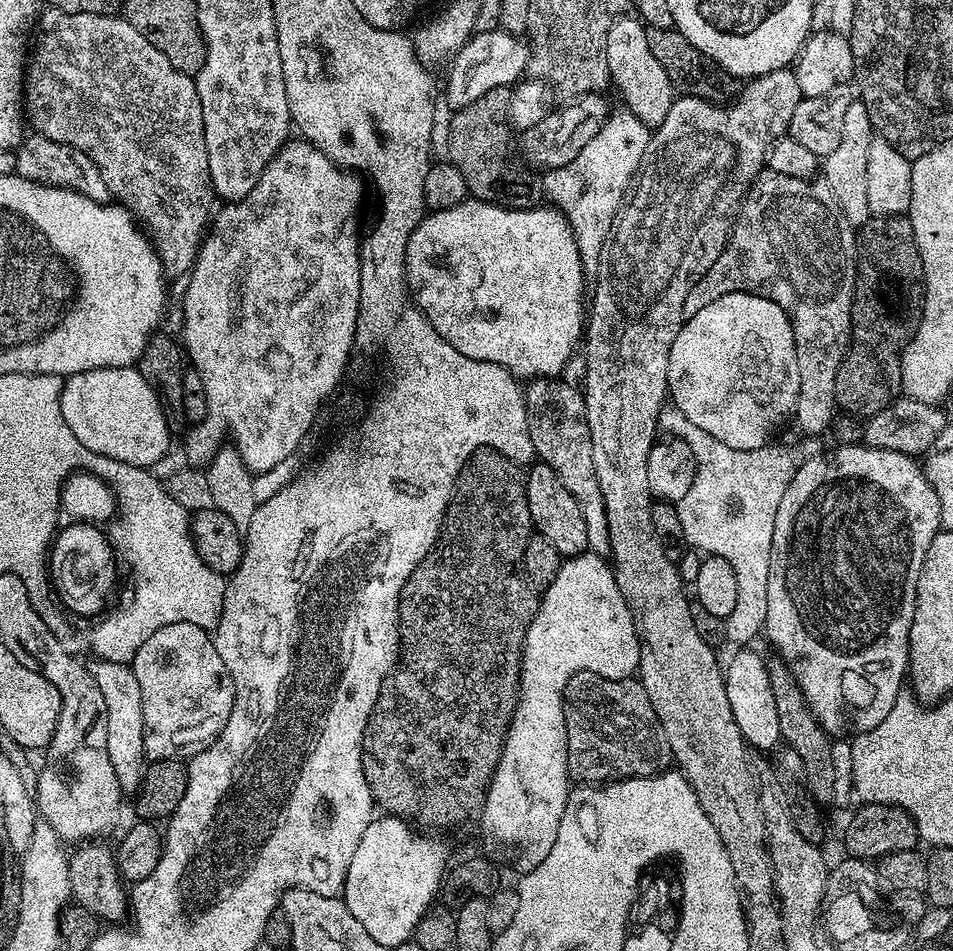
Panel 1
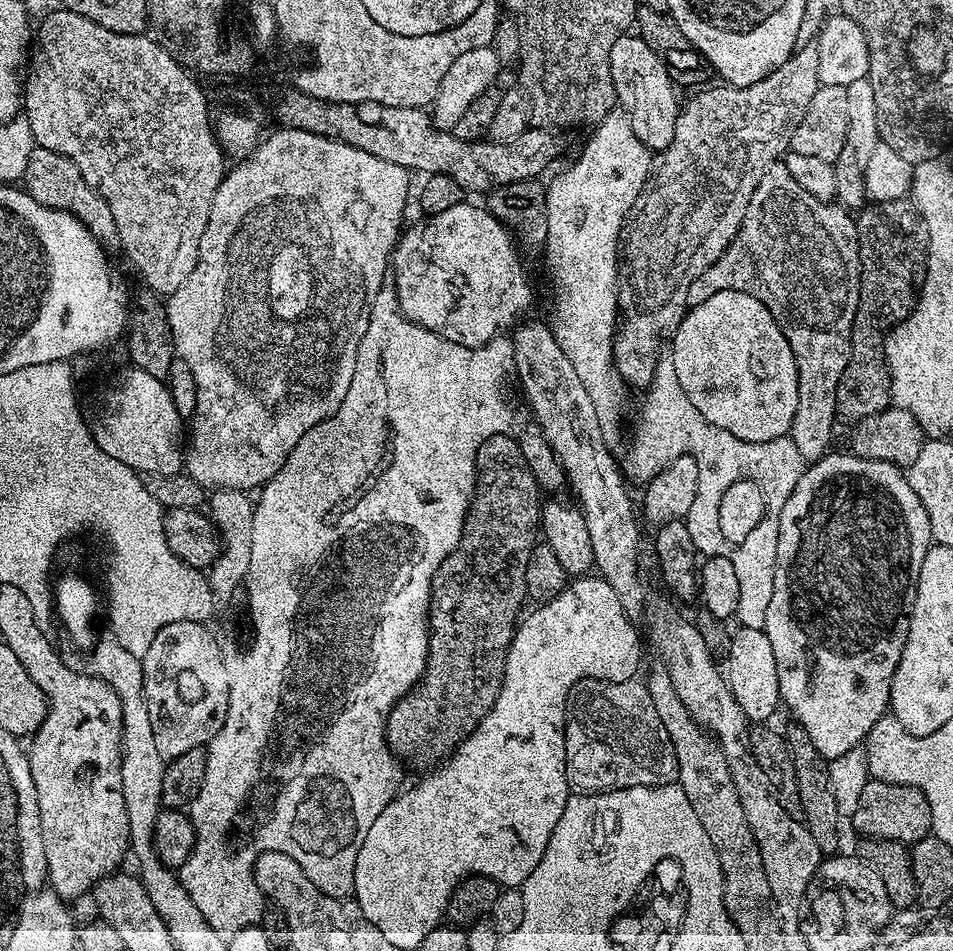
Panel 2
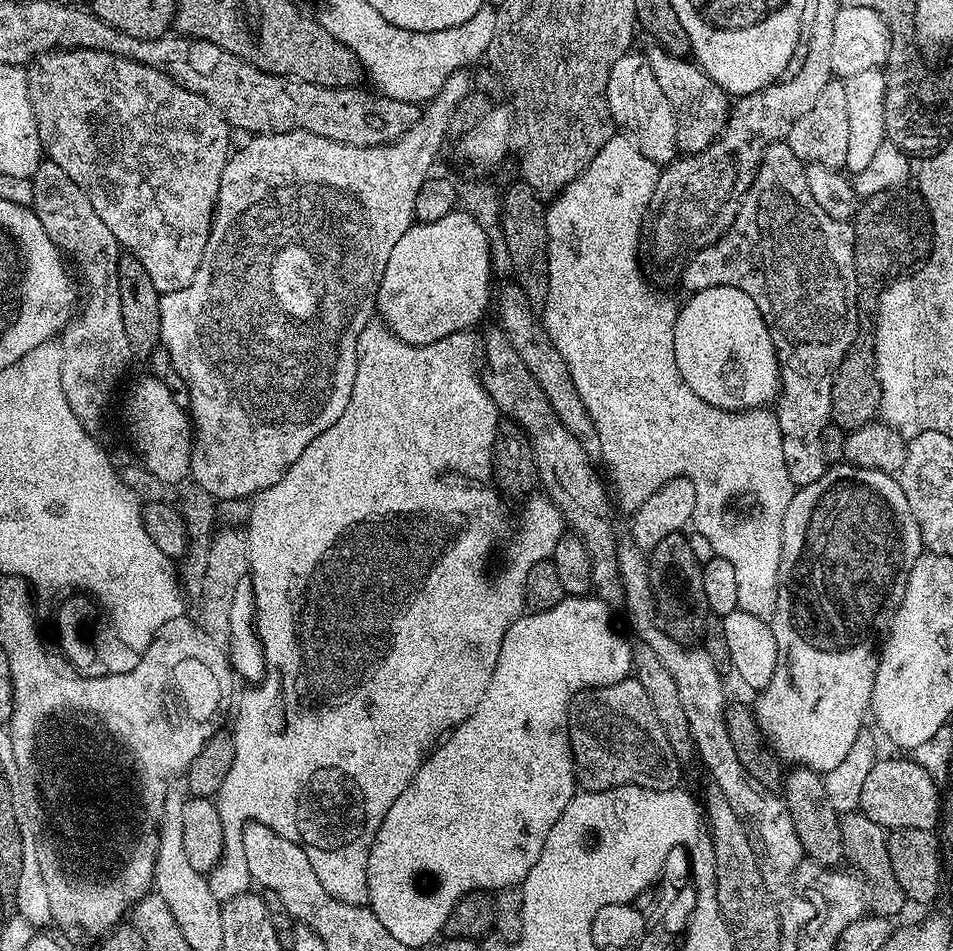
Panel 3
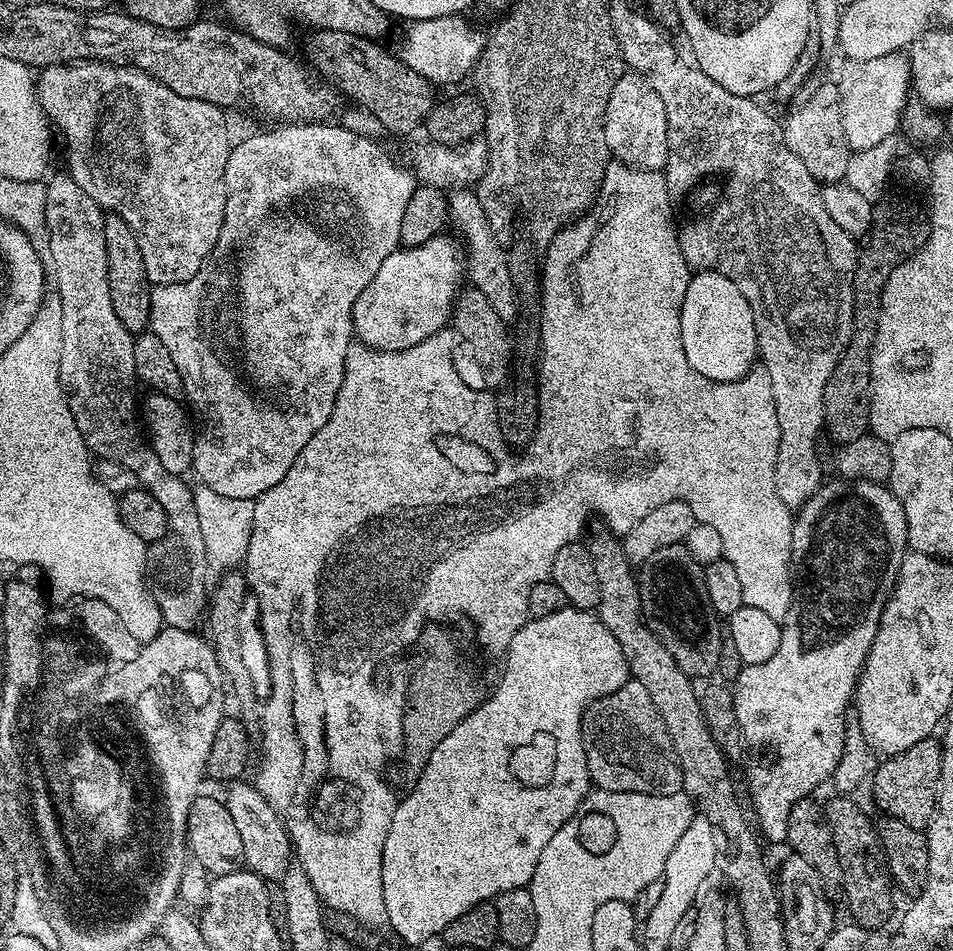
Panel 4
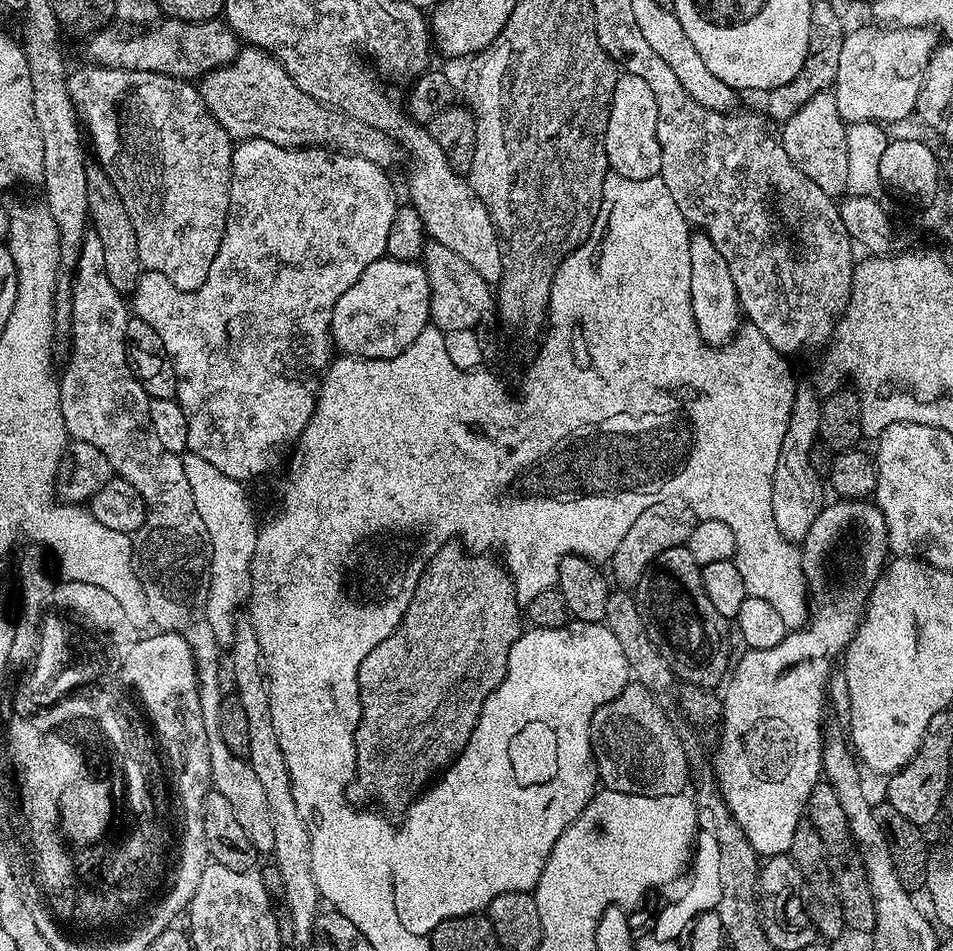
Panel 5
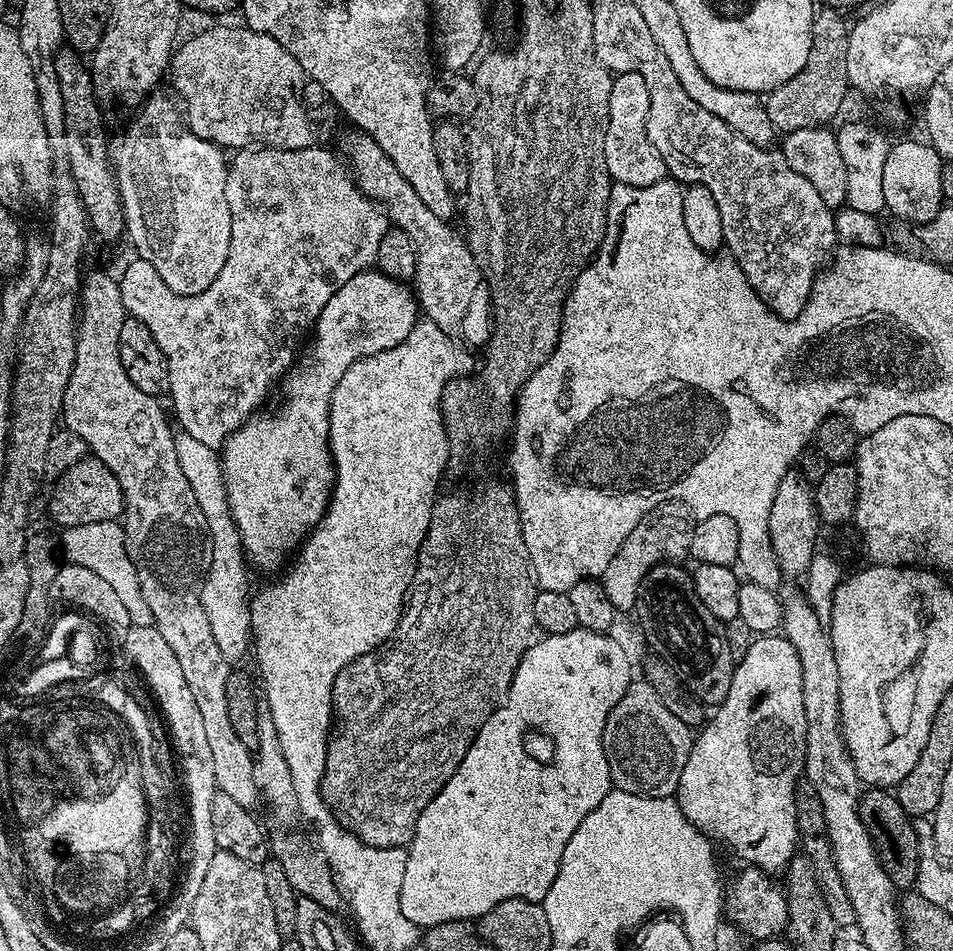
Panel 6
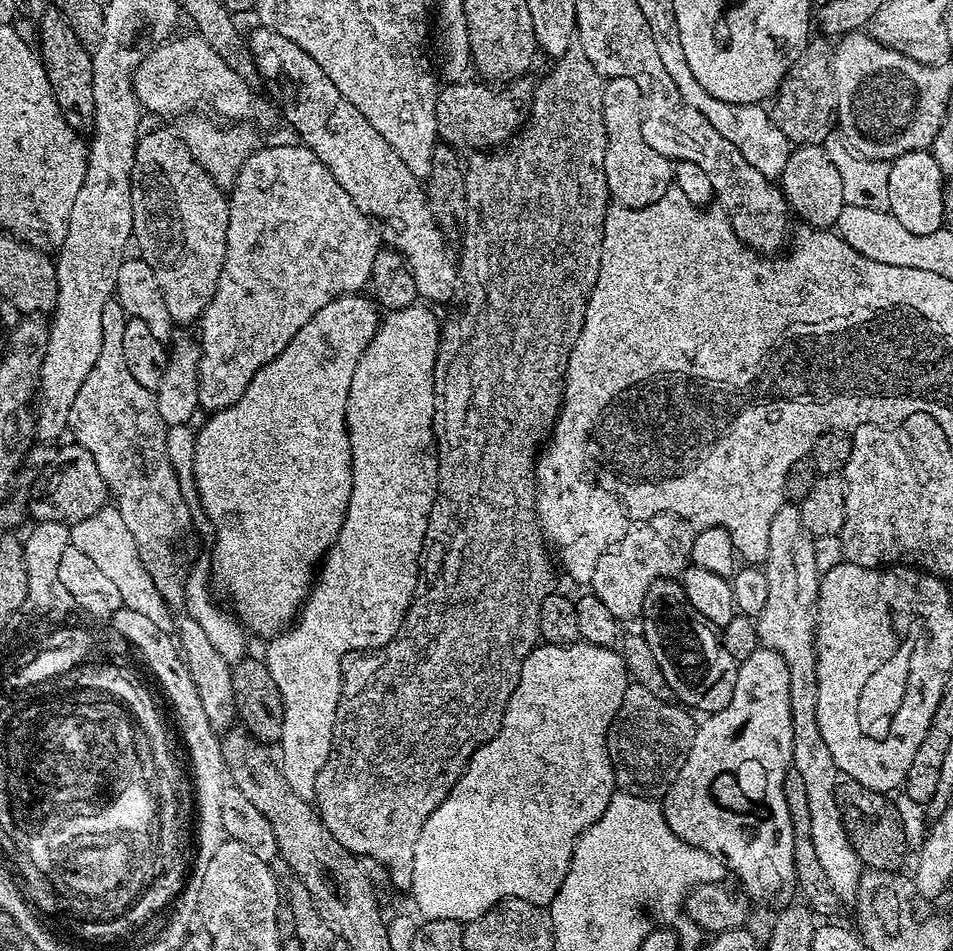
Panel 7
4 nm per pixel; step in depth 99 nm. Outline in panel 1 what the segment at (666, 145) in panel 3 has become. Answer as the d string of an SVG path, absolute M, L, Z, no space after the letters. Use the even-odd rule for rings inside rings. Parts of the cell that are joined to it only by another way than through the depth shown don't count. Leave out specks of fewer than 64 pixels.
M625 14L610 26L606 38L606 58L611 83L624 95L623 107L635 114L649 129L654 130L666 118L674 99L674 89L666 70L650 54L648 28L639 19Z

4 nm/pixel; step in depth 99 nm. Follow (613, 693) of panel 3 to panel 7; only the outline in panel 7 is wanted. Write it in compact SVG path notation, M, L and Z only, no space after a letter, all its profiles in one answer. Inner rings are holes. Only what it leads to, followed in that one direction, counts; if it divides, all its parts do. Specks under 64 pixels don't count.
M632 684L622 698L622 706L616 711L612 725L608 728L608 757L616 775L616 787L619 791L629 792L638 798L659 801L670 790L674 778L678 778L678 770L682 770L682 762L690 754L690 746L694 742L698 724L693 713L672 700L663 700L650 690Z

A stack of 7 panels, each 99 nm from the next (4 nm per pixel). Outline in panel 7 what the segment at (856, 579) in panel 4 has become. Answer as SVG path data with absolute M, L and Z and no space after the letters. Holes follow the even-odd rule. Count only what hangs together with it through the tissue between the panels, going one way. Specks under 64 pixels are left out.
M758 646L749 657L739 661L734 698L730 698L722 710L705 715L699 721L690 754L686 762L682 762L682 770L678 770L678 778L674 778L670 790L662 797L666 822L682 842L719 854L727 871L744 883L743 891L753 901L761 900L775 906L793 903L798 892L794 870L794 830L784 793L793 750L790 670L786 670L786 662L782 662L782 654Z

